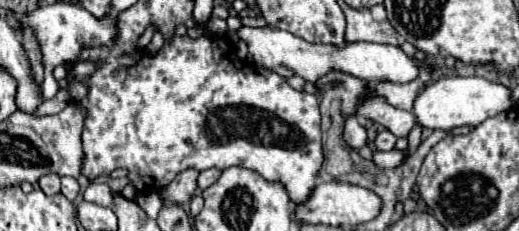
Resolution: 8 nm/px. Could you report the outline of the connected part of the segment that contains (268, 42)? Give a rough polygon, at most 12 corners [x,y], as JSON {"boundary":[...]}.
{"boundary":[[242,27],[254,61],[316,83],[330,71],[410,83],[436,71],[384,43],[308,43]]}

